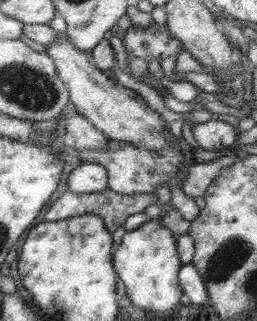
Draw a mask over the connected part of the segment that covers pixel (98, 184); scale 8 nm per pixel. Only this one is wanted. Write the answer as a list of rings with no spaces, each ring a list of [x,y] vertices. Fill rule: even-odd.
[[[81,162],[67,180],[68,190],[75,193],[94,193],[107,189],[108,173],[99,163]]]

